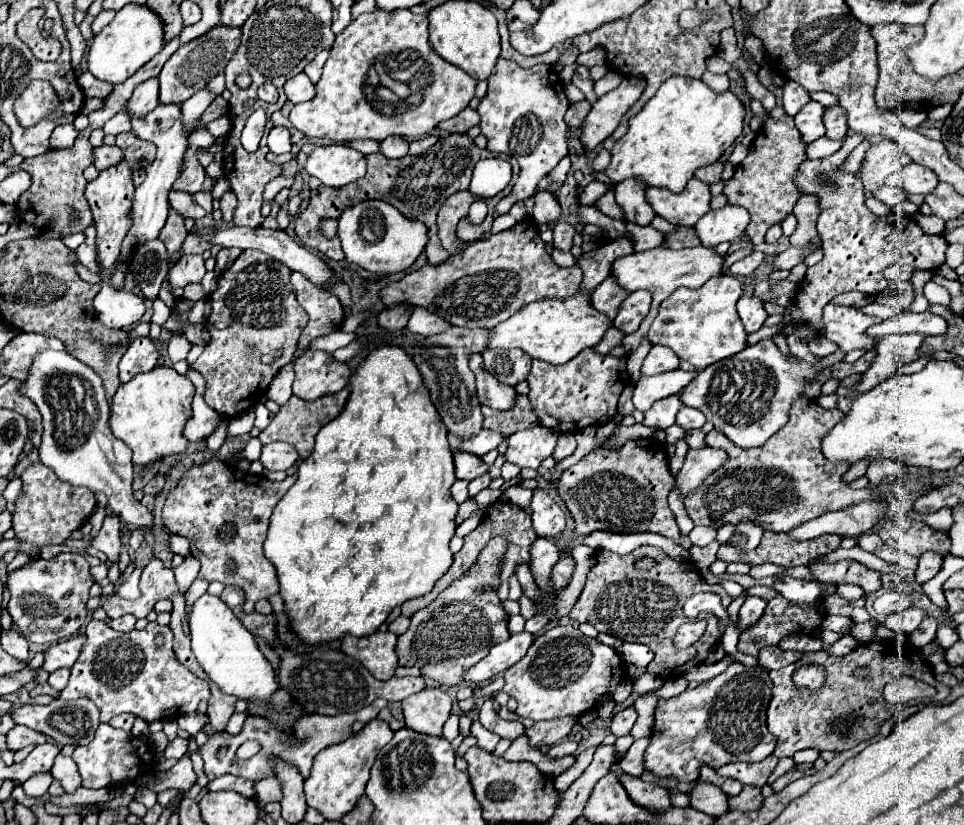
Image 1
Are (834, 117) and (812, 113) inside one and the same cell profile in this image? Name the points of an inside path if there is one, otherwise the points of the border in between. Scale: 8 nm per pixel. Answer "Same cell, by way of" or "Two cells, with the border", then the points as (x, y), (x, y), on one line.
Two cells, with the border (825, 136), (823, 112), (826, 112), (827, 108)

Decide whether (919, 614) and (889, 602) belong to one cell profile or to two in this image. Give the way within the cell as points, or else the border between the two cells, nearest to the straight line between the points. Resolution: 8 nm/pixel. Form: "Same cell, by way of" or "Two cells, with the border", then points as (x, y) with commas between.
Two cells, with the border (890, 615), (892, 615), (892, 613), (905, 611), (906, 609), (909, 609), (912, 606)

